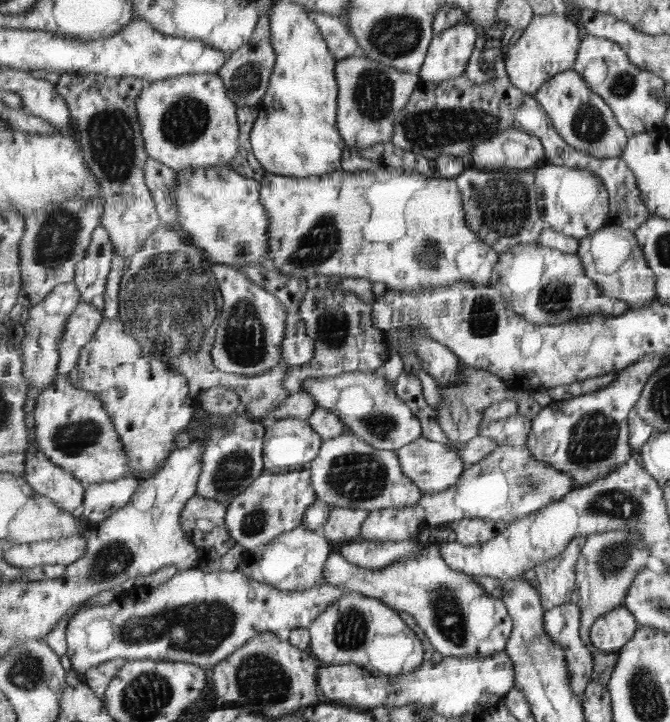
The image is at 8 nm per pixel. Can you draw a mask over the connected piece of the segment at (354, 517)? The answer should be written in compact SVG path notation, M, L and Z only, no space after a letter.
M333 507L322 531L334 547L340 547L346 540L359 539L361 526L369 514L369 511L359 508Z

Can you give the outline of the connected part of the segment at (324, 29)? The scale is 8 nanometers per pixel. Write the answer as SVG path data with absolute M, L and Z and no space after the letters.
M325 13L313 14L312 18L317 22L325 42L337 59L344 59L351 55L358 56L362 53L357 38L353 36L353 32L349 30L343 18Z

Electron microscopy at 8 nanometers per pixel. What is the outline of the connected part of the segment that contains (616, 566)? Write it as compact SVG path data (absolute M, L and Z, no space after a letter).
M610 530L604 533L593 533L587 537L583 552L576 566L576 601L581 606L580 635L585 646L592 651L595 660L592 680L606 687L615 671L619 652L607 653L597 648L591 638L591 629L598 617L624 605L633 582L641 570L647 568L651 549L645 545L641 535L627 530Z

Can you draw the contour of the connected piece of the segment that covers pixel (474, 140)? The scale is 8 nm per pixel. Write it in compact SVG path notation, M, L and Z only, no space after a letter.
M499 47L494 57L497 74L485 83L475 83L465 76L439 82L421 80L405 109L397 115L392 140L394 145L408 153L421 155L429 163L443 153L466 158L481 141L511 128L528 131L540 138L544 143L547 163L587 169L595 157L565 141L536 97L525 94L511 82L505 57L504 49Z

